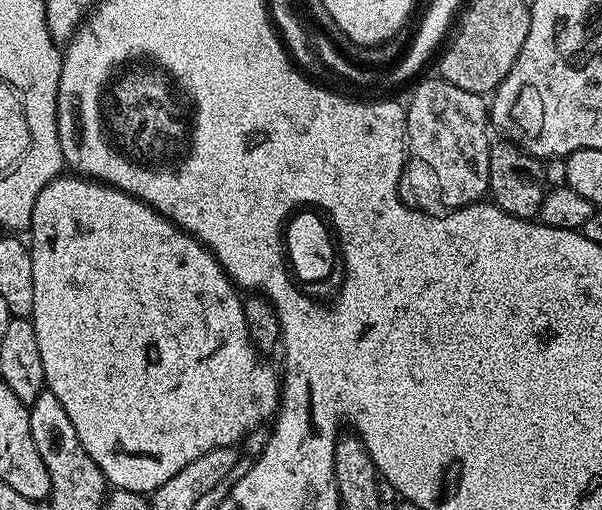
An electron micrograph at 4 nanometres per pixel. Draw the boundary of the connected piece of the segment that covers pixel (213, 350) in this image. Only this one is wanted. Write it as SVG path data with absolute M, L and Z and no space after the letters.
M61 174L38 194L30 235L34 270L34 310L30 319L38 338L38 350L42 354L44 382L47 391L62 402L62 410L66 410L70 422L74 422L74 430L78 430L78 442L86 454L94 458L112 488L151 494L170 482L182 466L190 466L194 458L202 458L202 454L210 454L210 450L215 448L239 445L239 440L247 432L254 431L263 420L273 419L282 391L277 369L275 372L266 361L260 360L264 358L246 330L244 302L236 285L224 273L214 254L189 232L183 232L161 212L155 212L149 204L137 196L126 194L121 188L101 184L79 174Z

